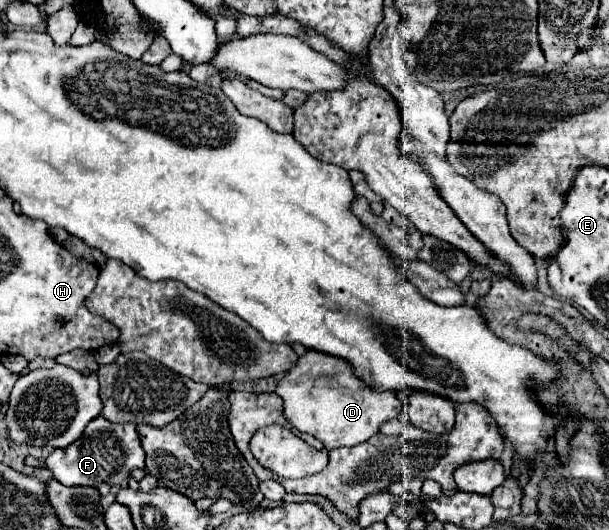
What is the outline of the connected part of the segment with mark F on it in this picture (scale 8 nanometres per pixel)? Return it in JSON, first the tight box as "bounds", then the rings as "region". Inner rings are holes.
{"bounds":[47,416,145,486],"region":[[[99,416],[93,422],[89,422],[83,436],[71,446],[67,446],[63,454],[57,454],[55,450],[47,458],[47,468],[65,486],[125,486],[133,468],[145,468],[145,452],[141,448],[139,434],[133,424],[115,426],[113,422]]]}

